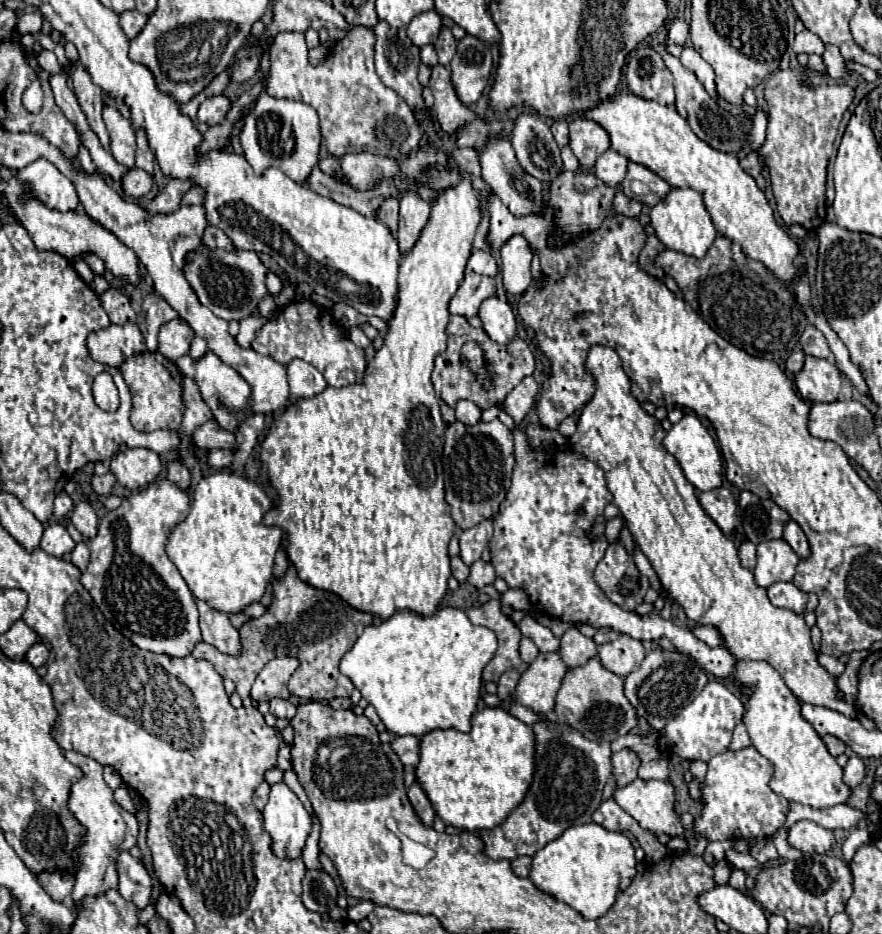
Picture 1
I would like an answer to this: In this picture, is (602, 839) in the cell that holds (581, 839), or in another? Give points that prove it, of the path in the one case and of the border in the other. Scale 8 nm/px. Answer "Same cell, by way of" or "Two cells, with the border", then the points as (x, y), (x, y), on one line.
Same cell, by way of (591, 835)

